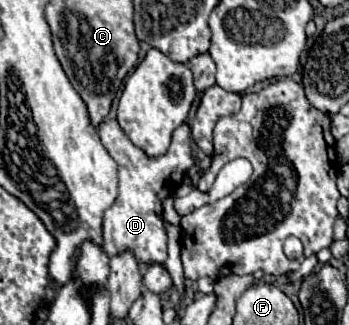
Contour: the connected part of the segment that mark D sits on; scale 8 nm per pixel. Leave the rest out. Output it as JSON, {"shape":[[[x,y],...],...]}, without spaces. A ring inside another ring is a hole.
{"shape":[[[104,120],[98,128],[100,140],[118,162],[118,198],[104,212],[104,250],[108,256],[122,254],[130,250],[138,264],[164,264],[166,262],[166,230],[162,222],[162,200],[170,196],[184,180],[190,166],[194,166],[190,152],[190,126],[180,124],[174,134],[166,154],[150,158],[144,150],[132,144],[126,132],[116,120]]]}

